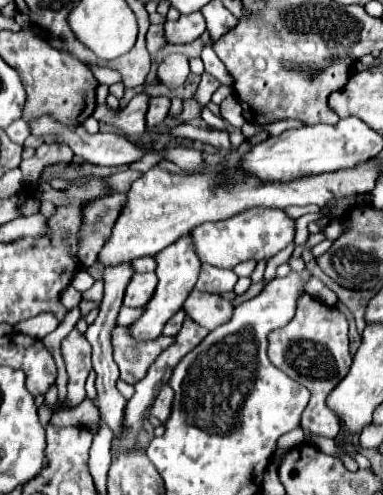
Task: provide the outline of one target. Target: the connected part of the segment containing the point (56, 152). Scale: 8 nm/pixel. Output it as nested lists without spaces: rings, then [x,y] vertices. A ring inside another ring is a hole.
[[[47,143],[47,145],[41,145],[35,151],[35,155],[30,159],[22,160],[19,169],[23,174],[25,182],[35,182],[41,175],[41,171],[45,166],[55,163],[57,159],[59,161],[71,161],[73,159],[74,152],[67,145],[55,145],[55,143]]]

